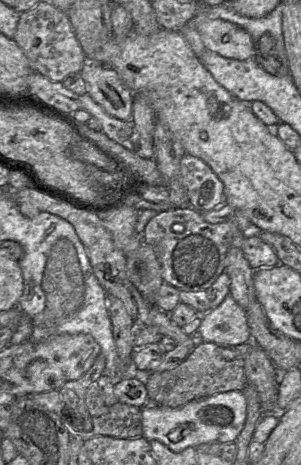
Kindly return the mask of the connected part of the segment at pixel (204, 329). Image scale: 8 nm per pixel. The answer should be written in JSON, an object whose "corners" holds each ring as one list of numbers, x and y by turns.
{"corners":[[228,294,215,309,202,315,198,329,201,342,222,346,235,346,251,340,246,310]]}

